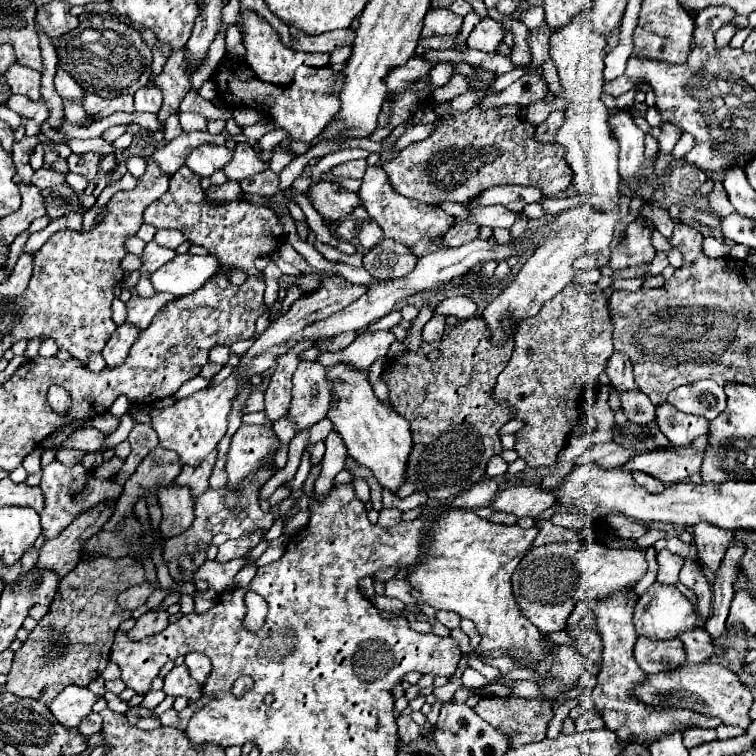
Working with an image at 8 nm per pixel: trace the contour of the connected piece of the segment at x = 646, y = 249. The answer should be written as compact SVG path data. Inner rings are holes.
M638 216L628 228L626 228L626 238L624 242L616 244L612 250L612 256L608 260L608 266L612 270L622 270L622 268L630 268L630 266L642 266L642 264L650 264L654 258L656 248L650 242L650 228L644 228L642 222L646 218Z

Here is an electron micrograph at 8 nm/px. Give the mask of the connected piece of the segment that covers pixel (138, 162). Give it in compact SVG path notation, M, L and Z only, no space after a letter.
M136 154L128 156L126 164L128 164L128 170L130 170L130 174L132 174L134 178L140 178L140 174L144 174L144 170L146 170L144 158L142 158L142 156L136 156Z

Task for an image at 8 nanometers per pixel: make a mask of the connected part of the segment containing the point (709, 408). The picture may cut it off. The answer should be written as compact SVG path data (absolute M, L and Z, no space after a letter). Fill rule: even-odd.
M700 380L694 384L678 386L668 394L668 402L680 412L696 414L706 420L714 420L726 406L724 388L714 380Z

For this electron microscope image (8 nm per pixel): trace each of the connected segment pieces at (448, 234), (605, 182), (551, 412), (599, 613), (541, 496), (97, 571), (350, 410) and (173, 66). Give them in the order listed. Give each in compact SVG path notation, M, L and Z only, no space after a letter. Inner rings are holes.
M368 166L366 174L362 178L360 186L360 198L364 200L364 208L368 214L376 220L376 224L382 228L386 238L392 238L396 242L402 242L408 246L416 256L426 254L428 250L438 250L438 248L454 248L464 242L470 242L478 236L476 226L468 226L464 222L456 222L454 216L442 212L436 206L428 206L416 200L404 200L398 208L398 192L390 186L388 174L384 172L382 166Z
M580 14L568 26L556 30L550 36L550 58L556 66L562 98L566 102L564 108L564 124L554 134L554 142L564 148L564 158L574 172L574 186L580 194L588 196L588 202L598 210L618 212L618 152L620 146L612 136L606 120L608 108L602 104L602 70L604 70L604 40L596 38L592 30L588 30L588 14Z
M568 284L536 316L520 320L514 340L512 358L498 376L494 398L506 400L514 408L514 418L526 422L514 446L518 456L532 468L548 468L570 434L570 420L592 408L596 394L588 400L588 392L598 388L598 374L614 354L608 300L596 284ZM514 366L524 376L514 376Z
M626 586L622 590L612 592L610 596L596 600L598 604L592 608L592 628L600 634L602 640L602 668L598 674L598 684L592 690L592 698L596 702L600 716L606 722L606 728L612 730L618 738L632 740L638 744L644 744L646 740L658 740L674 730L684 732L686 728L718 728L722 724L720 718L710 718L706 714L698 714L692 710L660 710L658 707L646 706L634 698L634 688L646 678L646 674L640 670L638 662L632 656L634 640L638 636L632 624L636 600L638 596L634 594L634 588Z
M516 486L496 494L496 498L488 504L494 512L508 512L516 518L536 518L546 508L554 504L552 494L538 486Z
M98 556L78 562L72 572L60 579L55 600L42 620L48 632L38 632L36 624L22 648L14 652L6 690L48 704L70 684L88 686L110 662L110 648L118 626L132 616L132 612L120 610L116 596L128 586L142 582L144 568L142 564L132 562L132 558L112 560Z
M336 364L332 368L326 368L326 378L332 382L334 390L334 400L326 418L340 434L348 456L370 468L384 488L396 492L404 482L404 466L412 446L410 422L374 394L372 384L368 382L368 370L360 370L350 364Z
M178 48L178 52L174 52L166 66L164 66L164 72L154 80L156 84L160 84L160 90L164 94L164 104L162 104L162 110L158 112L158 118L160 122L166 122L168 114L172 110L176 110L182 102L182 98L192 90L192 74L202 68L206 62L204 60L198 60L198 62L190 62L188 66L188 60L186 60L186 50L184 48Z

